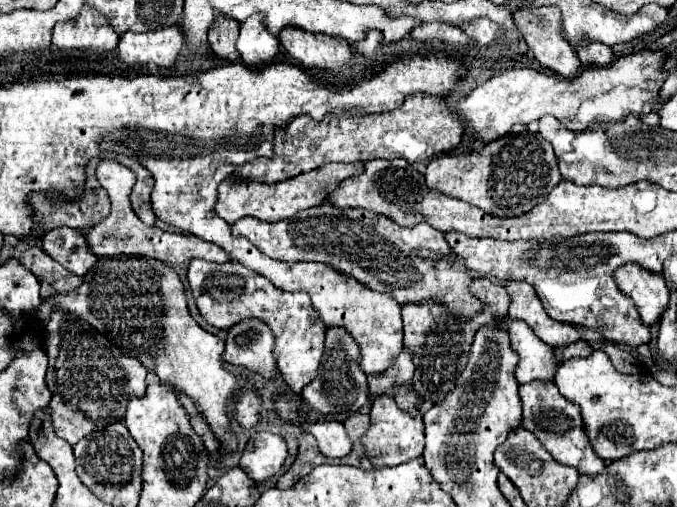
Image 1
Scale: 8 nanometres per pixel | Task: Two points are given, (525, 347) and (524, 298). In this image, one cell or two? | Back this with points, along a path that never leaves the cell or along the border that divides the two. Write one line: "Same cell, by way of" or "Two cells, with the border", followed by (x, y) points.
Two cells, with the border (505, 318), (512, 321), (524, 321), (540, 341), (555, 348)

